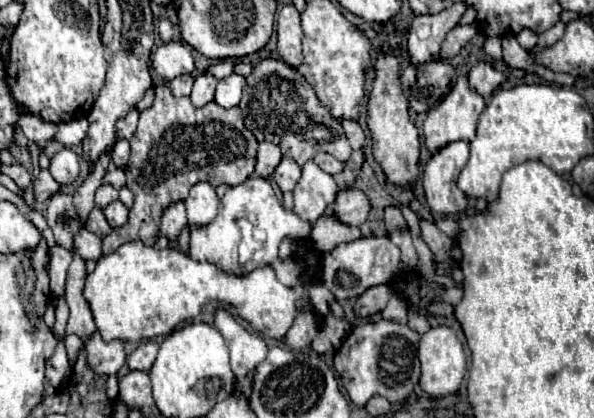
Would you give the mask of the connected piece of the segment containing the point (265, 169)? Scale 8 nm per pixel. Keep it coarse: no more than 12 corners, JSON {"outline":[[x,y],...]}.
{"outline":[[261,142],[255,174],[269,178],[283,152],[273,142]]}

